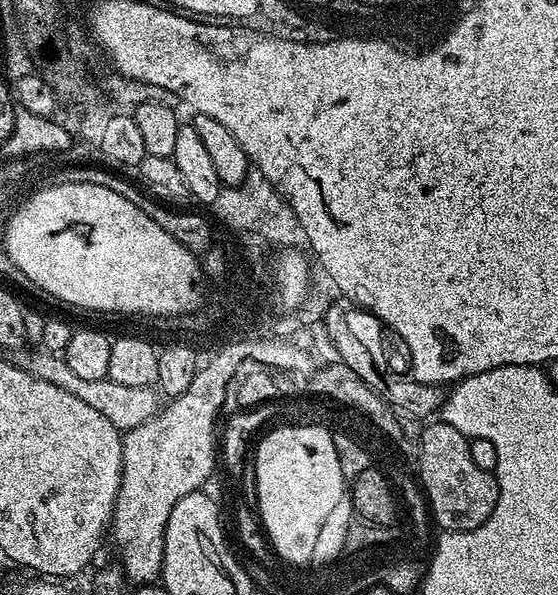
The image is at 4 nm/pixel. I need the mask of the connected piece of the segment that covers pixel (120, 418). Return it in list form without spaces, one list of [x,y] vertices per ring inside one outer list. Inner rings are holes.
[[[35,347],[32,353],[23,351],[18,354],[17,364],[29,375],[33,375],[37,379],[45,379],[45,383],[53,383],[53,387],[61,387],[61,391],[69,391],[69,395],[77,395],[77,399],[81,399],[89,407],[94,407],[101,415],[105,415],[105,419],[109,419],[109,423],[113,423],[113,427],[120,431],[126,431],[133,427],[139,427],[141,423],[145,423],[154,417],[161,408],[161,397],[152,386],[145,387],[129,387],[122,383],[113,383],[111,377],[105,379],[80,379],[69,367],[69,363],[65,363],[62,356],[58,353],[49,353],[42,347]]]

